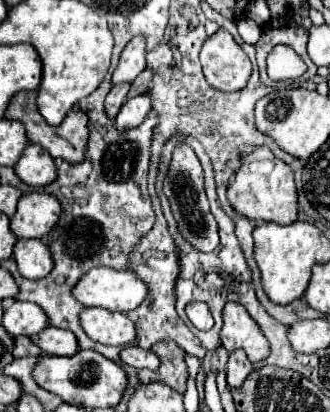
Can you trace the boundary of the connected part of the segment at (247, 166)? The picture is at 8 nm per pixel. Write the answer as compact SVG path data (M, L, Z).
M253 146L249 154L241 156L241 166L227 188L227 198L233 210L249 220L269 220L277 224L291 224L297 220L297 188L293 168L279 160L267 146Z

